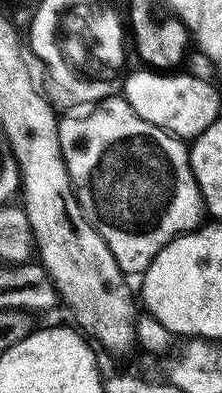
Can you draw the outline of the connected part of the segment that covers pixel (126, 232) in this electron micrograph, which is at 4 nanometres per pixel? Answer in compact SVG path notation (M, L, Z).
M112 95L104 97L102 101L94 106L95 113L91 113L88 117L59 117L59 142L61 143L61 155L67 164L67 170L71 176L71 185L75 189L75 198L79 201L79 206L83 209L84 215L89 219L89 223L101 235L101 239L105 239L105 243L109 247L109 251L113 255L113 259L117 259L117 267L125 275L142 275L146 273L148 267L153 263L153 259L157 259L157 255L171 241L176 241L185 233L194 233L200 228L205 221L205 206L203 204L203 196L199 190L197 179L191 170L191 155L188 146L184 144L180 138L174 133L166 133L161 127L157 127L153 123L149 123L145 119L141 119L137 115L137 111L133 111L133 107L127 102L126 97L122 95Z

